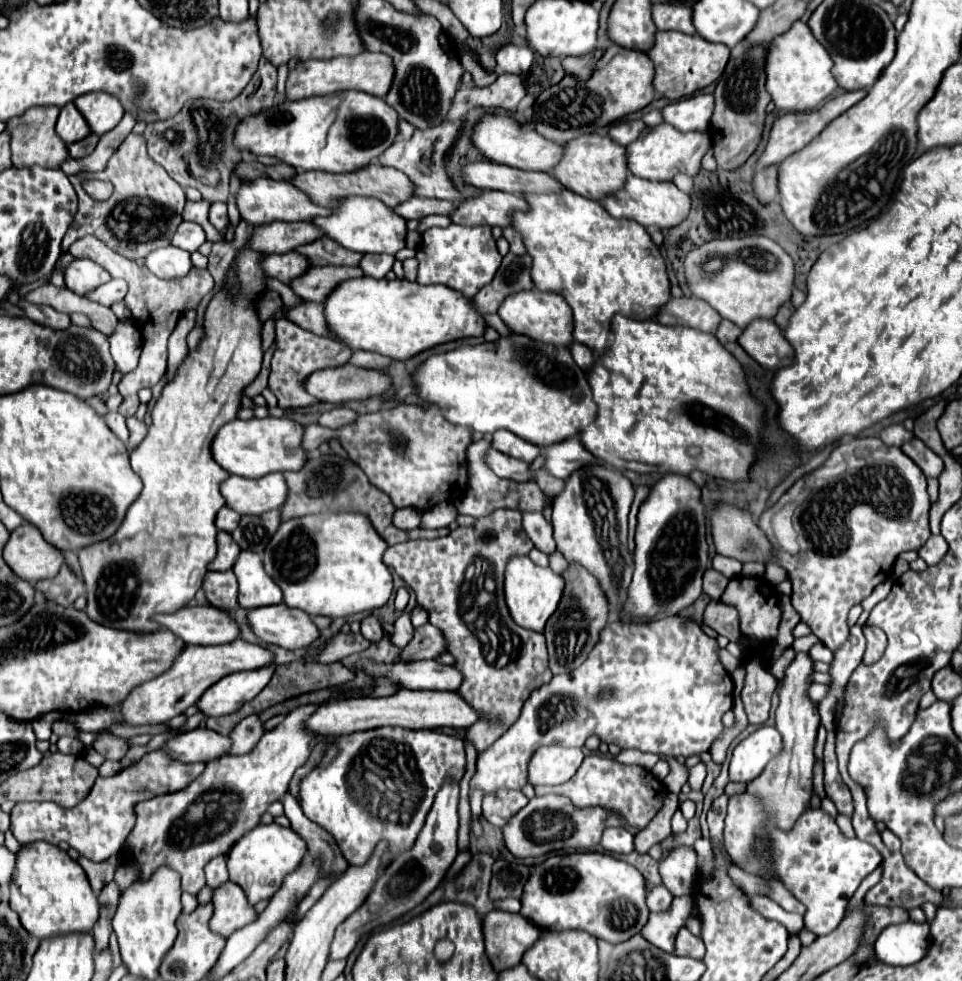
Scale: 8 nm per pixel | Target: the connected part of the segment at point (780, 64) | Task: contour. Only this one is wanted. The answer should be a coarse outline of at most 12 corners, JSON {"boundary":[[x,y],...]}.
{"boundary":[[803,21],[769,43],[779,111],[817,109],[839,85]]}

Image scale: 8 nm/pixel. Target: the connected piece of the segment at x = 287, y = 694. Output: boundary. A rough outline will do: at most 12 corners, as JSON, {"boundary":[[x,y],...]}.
{"boundary":[[343,663],[277,665],[269,685],[239,711],[209,717],[227,735],[241,719],[285,699],[355,679]]}

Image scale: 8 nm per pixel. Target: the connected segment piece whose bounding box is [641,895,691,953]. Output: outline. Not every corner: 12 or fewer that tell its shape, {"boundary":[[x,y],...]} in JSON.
{"boundary":[[691,895],[675,897],[669,913],[649,915],[641,935],[675,953],[677,929],[691,911]]}

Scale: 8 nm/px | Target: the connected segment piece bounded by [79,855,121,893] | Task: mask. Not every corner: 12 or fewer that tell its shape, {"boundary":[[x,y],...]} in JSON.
{"boundary":[[119,855],[109,861],[93,863],[79,857],[93,891],[99,893],[103,885],[113,879],[121,865]]}

